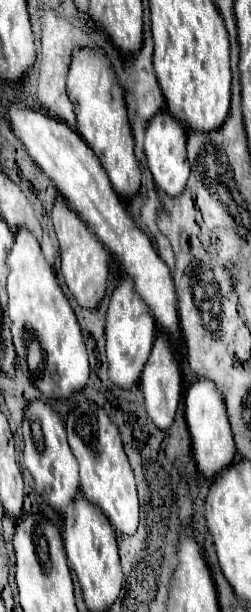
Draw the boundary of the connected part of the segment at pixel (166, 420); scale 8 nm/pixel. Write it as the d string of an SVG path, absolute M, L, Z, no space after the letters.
M156 336L156 340L154 340L152 354L150 354L150 358L148 358L148 362L142 370L142 376L140 376L140 388L142 388L142 394L144 394L144 404L146 404L148 418L154 422L154 426L160 428L160 430L170 428L170 424L174 422L178 402L180 402L182 372L180 372L178 362L170 354L170 348L168 348L164 336Z

